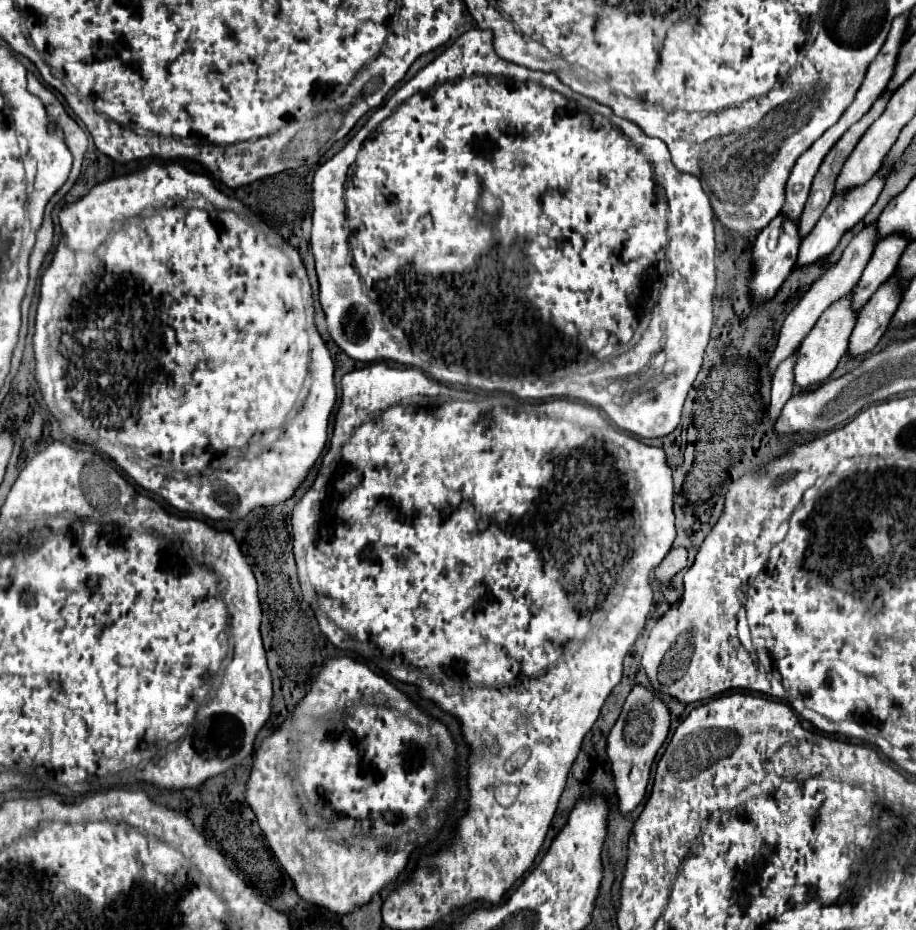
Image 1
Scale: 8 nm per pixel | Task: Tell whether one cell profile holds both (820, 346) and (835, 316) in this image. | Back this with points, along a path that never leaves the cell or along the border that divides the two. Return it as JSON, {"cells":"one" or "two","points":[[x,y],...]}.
{"cells":"one","points":[[821,342]]}

